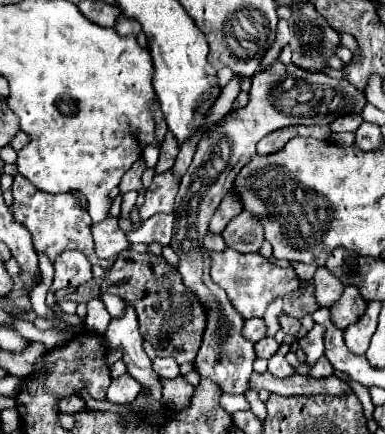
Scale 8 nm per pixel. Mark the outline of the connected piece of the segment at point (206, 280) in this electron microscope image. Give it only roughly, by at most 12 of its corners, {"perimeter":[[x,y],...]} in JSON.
{"perimeter":[[275,59],[181,177],[171,247],[203,303],[199,379],[241,395],[243,317],[211,279],[207,225],[267,133],[359,113],[345,79]]}

